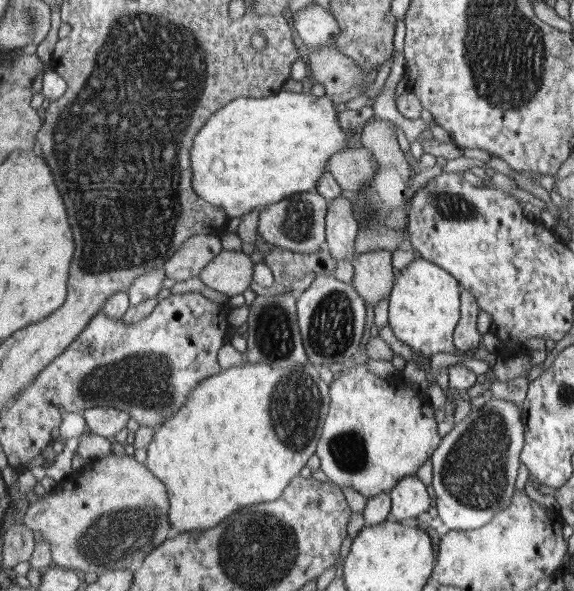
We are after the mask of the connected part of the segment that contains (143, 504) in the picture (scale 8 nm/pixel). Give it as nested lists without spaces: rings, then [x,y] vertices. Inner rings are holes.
[[[110,452],[105,457],[89,460],[82,470],[69,474],[55,484],[54,494],[38,498],[29,506],[23,524],[37,531],[50,545],[52,565],[65,569],[109,573],[117,569],[137,569],[143,565],[145,556],[163,544],[169,533],[168,511],[171,502],[165,483],[149,471],[134,456],[116,455]]]

